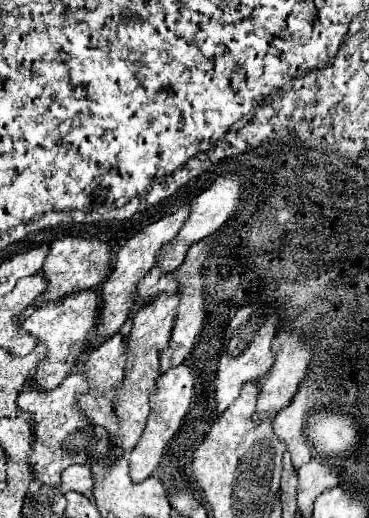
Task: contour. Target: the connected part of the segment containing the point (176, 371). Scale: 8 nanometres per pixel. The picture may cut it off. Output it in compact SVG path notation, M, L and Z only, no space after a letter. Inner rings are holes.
M180 364L180 366L170 368L168 372L160 374L160 378L156 380L156 390L150 392L150 416L146 420L146 428L144 428L138 444L134 446L134 450L128 456L132 482L142 482L154 472L154 468L160 464L160 460L164 456L164 450L170 448L170 438L182 426L184 416L188 414L192 402L194 402L194 376L188 366Z

